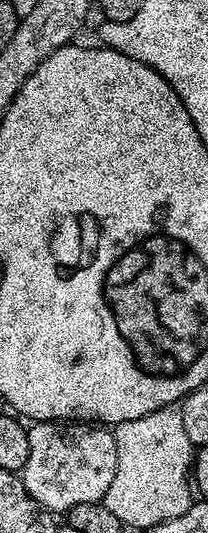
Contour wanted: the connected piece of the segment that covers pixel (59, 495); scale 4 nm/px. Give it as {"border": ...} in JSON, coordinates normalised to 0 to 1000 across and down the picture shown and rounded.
{"border":[[[168,792],[130,809],[139,818],[139,863],[101,884],[111,912],[149,936],[212,957],[317,961],[370,946],[490,942],[543,893],[563,893],[563,833],[548,812],[476,795],[308,795],[274,792]]]}

